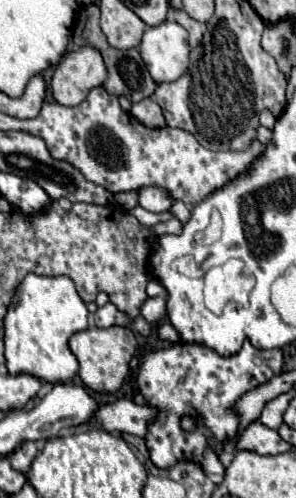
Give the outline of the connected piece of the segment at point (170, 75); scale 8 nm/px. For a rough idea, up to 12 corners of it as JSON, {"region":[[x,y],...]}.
{"region":[[169,20],[147,28],[139,52],[157,84],[189,66],[187,30]]}

